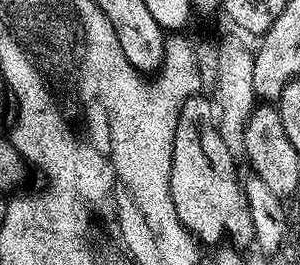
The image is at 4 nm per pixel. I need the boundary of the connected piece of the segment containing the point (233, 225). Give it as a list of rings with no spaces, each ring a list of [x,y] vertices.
[[[202,93],[192,94],[179,106],[179,119],[172,148],[171,199],[177,208],[177,216],[185,228],[195,235],[196,239],[219,238],[223,226],[227,230],[247,230],[251,224],[251,209],[247,207],[246,197],[242,191],[241,180],[235,176],[236,161],[231,158],[224,141],[218,136],[210,116],[212,103],[202,98]]]

